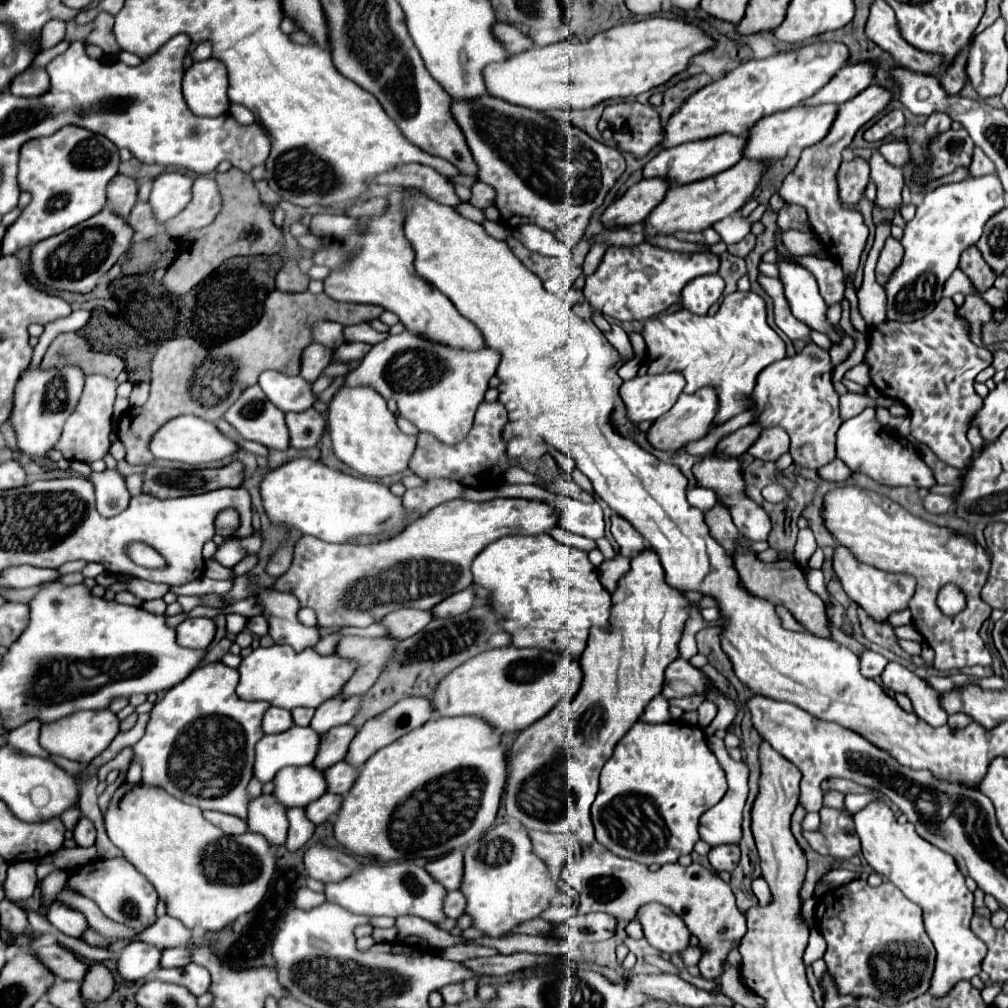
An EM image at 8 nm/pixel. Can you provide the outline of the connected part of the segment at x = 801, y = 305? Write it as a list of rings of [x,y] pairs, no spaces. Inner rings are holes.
[[[778,254],[778,278],[784,286],[784,296],[790,304],[792,314],[804,322],[810,330],[822,332],[830,338],[832,344],[840,344],[840,334],[826,318],[828,304],[818,292],[816,278],[798,262],[788,260]]]

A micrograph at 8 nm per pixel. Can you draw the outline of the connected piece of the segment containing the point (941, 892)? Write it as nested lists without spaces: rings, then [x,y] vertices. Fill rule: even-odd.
[[[874,800],[864,810],[856,812],[854,824],[866,862],[878,874],[886,876],[896,888],[900,888],[908,900],[920,904],[924,910],[924,926],[938,952],[928,994],[942,998],[960,980],[970,980],[972,976],[980,974],[980,964],[986,956],[986,944],[970,930],[974,896],[966,888],[964,876],[958,870],[954,858],[920,838],[914,830],[914,824],[898,824],[894,812],[882,800]]]

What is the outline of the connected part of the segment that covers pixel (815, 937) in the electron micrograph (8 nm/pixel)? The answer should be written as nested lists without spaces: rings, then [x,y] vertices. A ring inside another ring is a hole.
[[[812,926],[810,928],[810,942],[808,942],[808,948],[806,948],[806,954],[804,954],[806,966],[810,966],[814,960],[822,958],[824,952],[826,952],[826,940],[820,934],[820,930],[816,926]]]

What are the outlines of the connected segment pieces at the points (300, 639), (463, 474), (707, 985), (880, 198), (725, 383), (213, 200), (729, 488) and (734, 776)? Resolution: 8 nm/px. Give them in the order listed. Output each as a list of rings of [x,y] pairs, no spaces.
[[[250,580],[248,586],[256,602],[262,606],[262,616],[268,620],[270,626],[268,634],[274,638],[276,644],[288,644],[298,652],[318,644],[318,628],[308,628],[296,618],[300,602],[294,594],[266,588],[256,580]]]
[[[482,402],[478,406],[474,426],[468,432],[468,436],[452,446],[446,446],[438,442],[428,432],[418,432],[418,446],[416,452],[410,460],[410,470],[418,474],[422,480],[436,480],[436,478],[446,478],[454,480],[466,488],[476,488],[476,490],[488,490],[504,484],[504,478],[490,478],[490,476],[502,476],[511,466],[520,466],[519,461],[510,460],[504,450],[504,440],[502,440],[502,428],[508,422],[506,418],[506,408],[500,402]]]
[[[650,904],[650,906],[642,906],[642,910],[638,910],[638,922],[642,924],[644,936],[650,942],[650,946],[654,946],[660,952],[668,952],[672,956],[672,964],[678,968],[678,976],[699,989],[713,990],[716,986],[713,980],[693,977],[687,968],[684,968],[680,952],[690,946],[692,934],[678,914],[674,914],[666,906]]]
[[[878,150],[872,154],[870,158],[870,168],[872,168],[872,180],[878,186],[878,196],[874,200],[874,206],[878,208],[890,208],[890,210],[898,210],[902,208],[902,186],[904,186],[904,176],[902,170],[888,164]]]
[[[752,292],[728,294],[714,316],[696,316],[688,310],[676,310],[646,320],[642,336],[646,340],[648,374],[680,372],[686,380],[684,392],[694,394],[700,388],[714,388],[718,394],[718,412],[712,426],[720,426],[740,412],[754,406],[752,390],[756,376],[772,362],[786,356],[786,344],[766,322],[766,304]]]
[[[198,176],[194,180],[194,196],[190,204],[172,220],[164,224],[166,232],[174,238],[182,238],[192,230],[208,226],[220,212],[222,200],[216,180],[210,176]]]
[[[712,454],[712,456],[706,456],[700,464],[694,464],[692,472],[694,472],[694,478],[696,478],[700,488],[710,488],[710,490],[716,492],[718,502],[730,510],[732,522],[736,524],[738,532],[744,538],[748,538],[752,542],[768,540],[768,534],[772,530],[770,516],[764,512],[762,506],[758,506],[754,500],[750,500],[746,496],[746,482],[742,478],[742,462],[740,462],[740,458],[726,456],[726,454]]]
[[[712,736],[708,738],[708,746],[710,750],[714,752],[714,756],[718,758],[722,770],[726,772],[726,780],[728,780],[728,792],[724,794],[724,798],[712,806],[706,814],[702,814],[700,818],[700,838],[704,842],[708,842],[710,846],[720,846],[720,844],[738,844],[740,842],[740,836],[742,836],[742,830],[740,830],[740,824],[742,824],[742,810],[744,810],[744,804],[746,804],[746,798],[748,798],[748,766],[744,762],[736,762],[728,756],[726,752],[726,746],[720,738]]]

